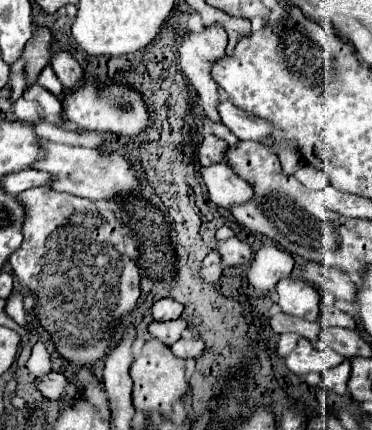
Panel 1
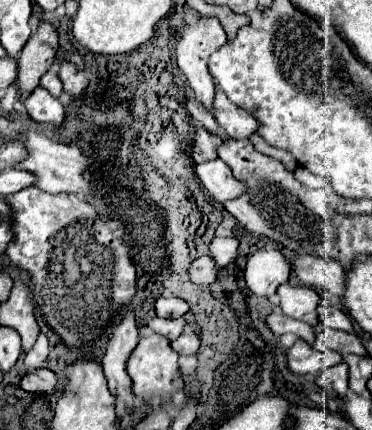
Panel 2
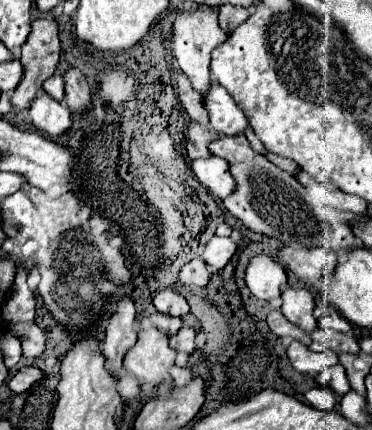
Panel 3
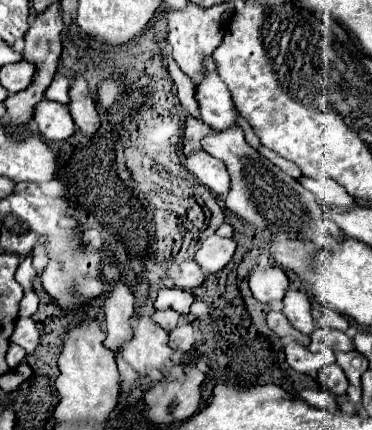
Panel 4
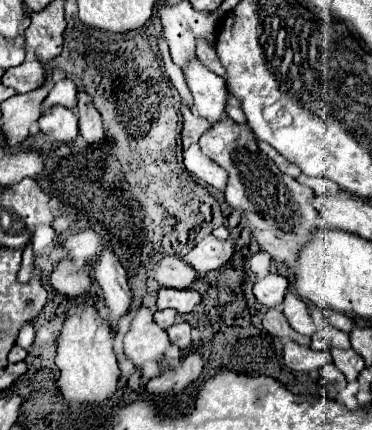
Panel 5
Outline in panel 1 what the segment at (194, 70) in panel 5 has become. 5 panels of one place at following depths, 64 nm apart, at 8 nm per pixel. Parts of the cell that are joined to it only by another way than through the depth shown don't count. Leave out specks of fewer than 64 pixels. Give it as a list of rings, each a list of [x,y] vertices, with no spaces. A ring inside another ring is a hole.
[[[220,100],[218,104],[218,114],[224,126],[230,128],[230,132],[238,138],[238,140],[270,140],[272,134],[272,124],[268,124],[266,120],[248,114],[240,108],[236,108],[230,100]]]

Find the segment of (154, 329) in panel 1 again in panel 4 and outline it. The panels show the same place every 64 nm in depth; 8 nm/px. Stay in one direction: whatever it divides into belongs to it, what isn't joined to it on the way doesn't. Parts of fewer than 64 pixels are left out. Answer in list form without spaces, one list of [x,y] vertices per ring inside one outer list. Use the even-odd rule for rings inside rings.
[[[164,310],[164,312],[154,312],[154,316],[152,316],[152,320],[156,322],[156,324],[160,324],[166,332],[170,332],[176,324],[178,324],[178,314],[174,312],[174,310]]]

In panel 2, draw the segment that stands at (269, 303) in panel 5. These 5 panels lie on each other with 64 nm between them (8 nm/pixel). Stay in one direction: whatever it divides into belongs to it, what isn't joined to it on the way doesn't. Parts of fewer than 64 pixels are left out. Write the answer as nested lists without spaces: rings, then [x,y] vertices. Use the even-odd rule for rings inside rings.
[[[278,250],[254,252],[246,262],[246,286],[256,296],[270,298],[288,280],[290,264]]]

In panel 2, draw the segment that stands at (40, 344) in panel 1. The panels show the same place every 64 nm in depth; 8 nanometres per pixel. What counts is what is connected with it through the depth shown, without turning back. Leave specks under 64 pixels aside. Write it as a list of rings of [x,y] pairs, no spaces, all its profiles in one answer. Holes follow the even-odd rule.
[[[38,334],[34,346],[24,354],[24,364],[28,370],[36,370],[40,366],[46,366],[46,358],[48,358],[48,338],[46,334]]]

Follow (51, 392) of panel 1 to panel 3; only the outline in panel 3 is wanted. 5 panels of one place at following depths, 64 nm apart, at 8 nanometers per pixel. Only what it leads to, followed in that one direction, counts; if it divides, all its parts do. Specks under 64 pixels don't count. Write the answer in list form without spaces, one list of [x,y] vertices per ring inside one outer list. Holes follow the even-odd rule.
[[[24,366],[20,368],[8,382],[6,386],[12,390],[12,392],[26,392],[32,384],[36,384],[38,380],[42,380],[44,374],[42,370],[38,370],[36,366]]]

